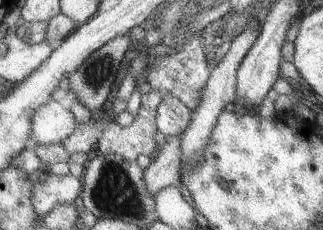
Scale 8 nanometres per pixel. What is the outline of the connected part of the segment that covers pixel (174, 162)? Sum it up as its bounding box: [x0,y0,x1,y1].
[146,136,182,196]

